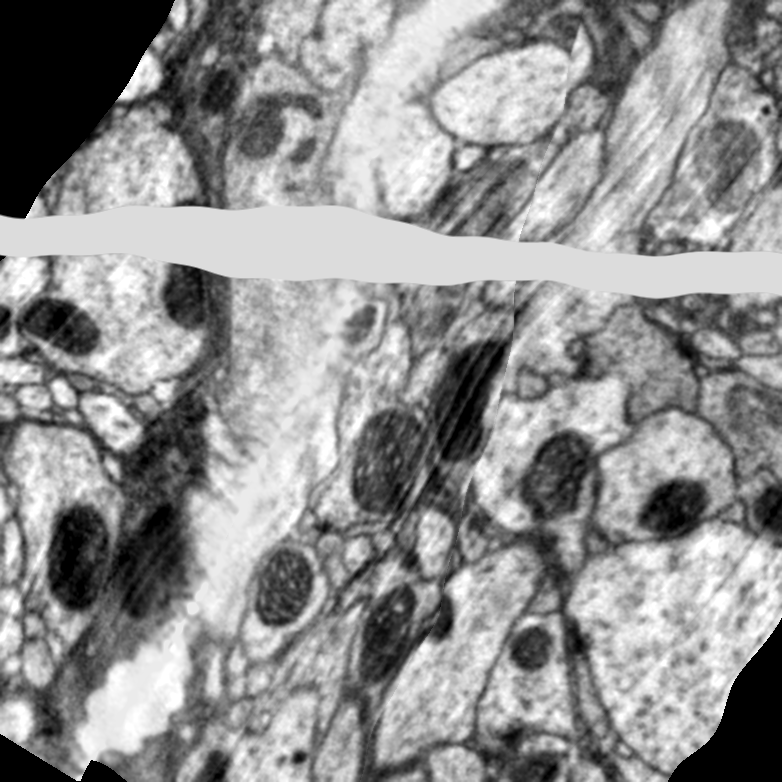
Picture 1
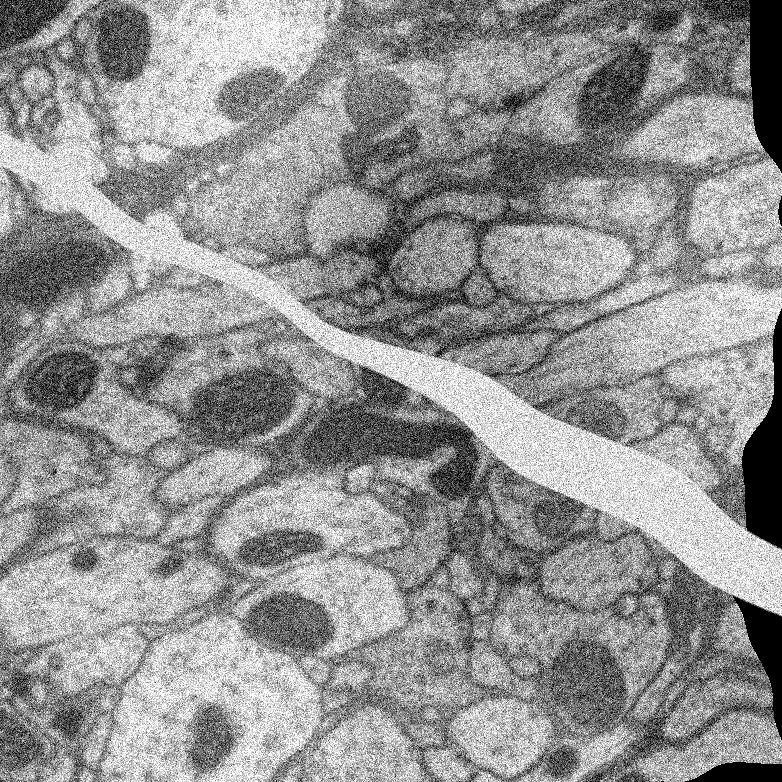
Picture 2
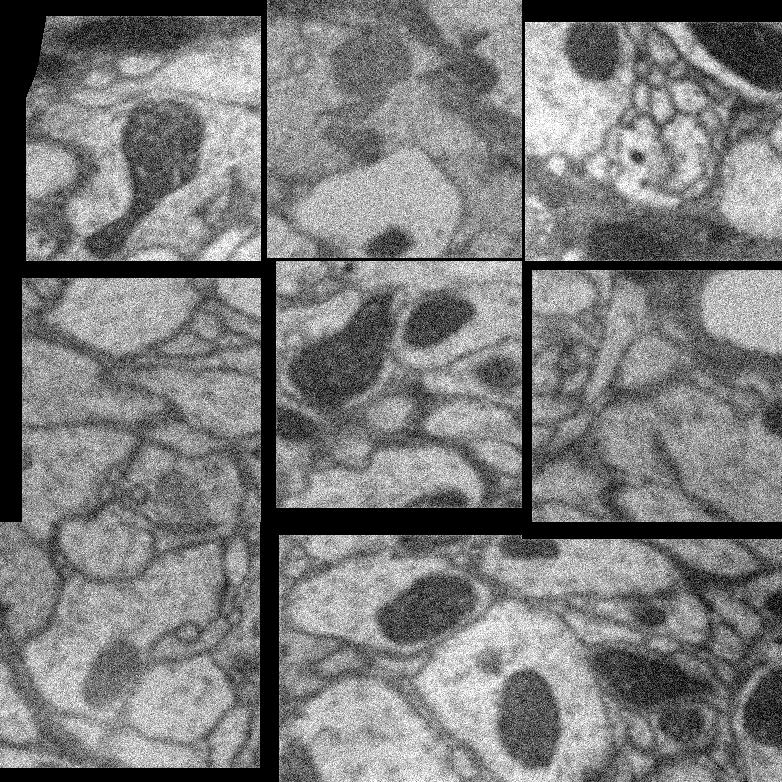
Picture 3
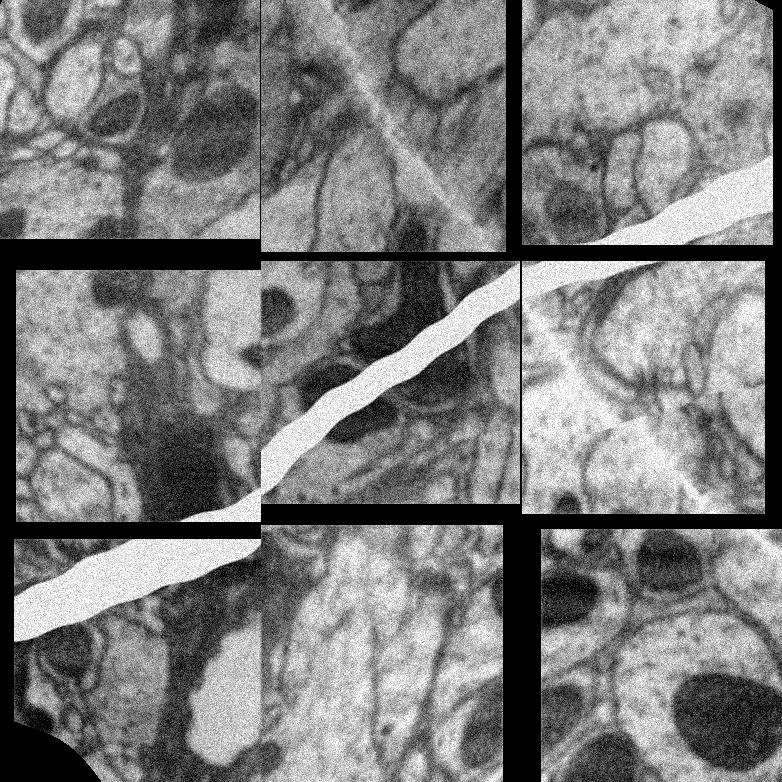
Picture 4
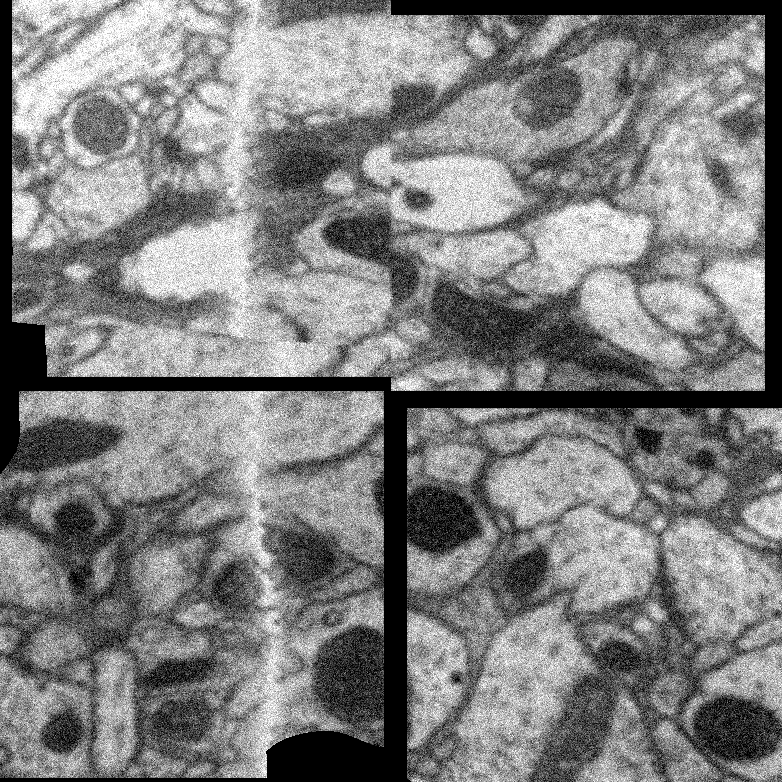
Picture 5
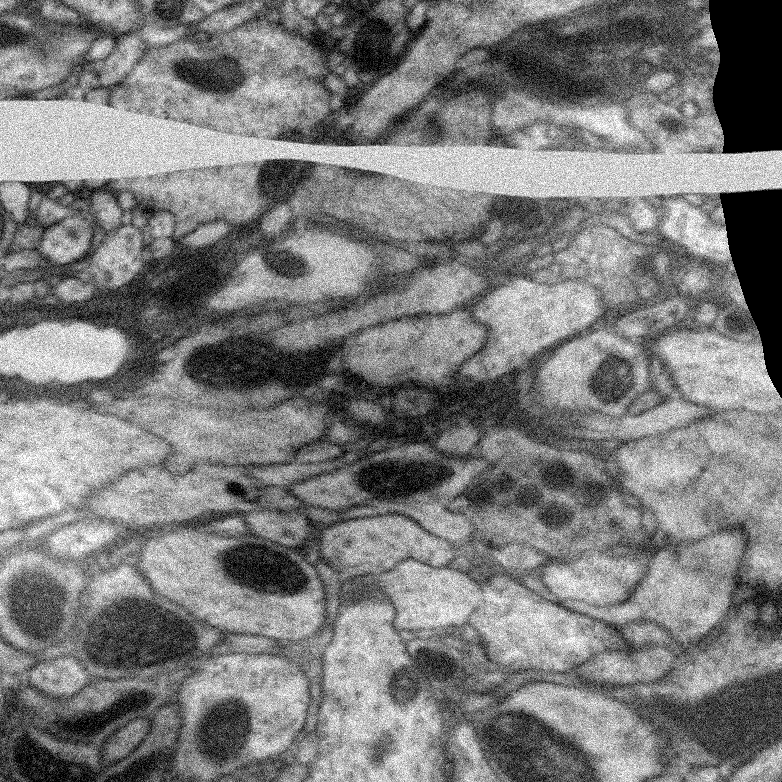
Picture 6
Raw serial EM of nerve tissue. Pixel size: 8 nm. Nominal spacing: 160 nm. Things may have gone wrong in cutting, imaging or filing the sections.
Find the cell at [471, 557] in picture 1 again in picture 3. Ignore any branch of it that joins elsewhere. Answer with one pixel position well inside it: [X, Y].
[499, 457]

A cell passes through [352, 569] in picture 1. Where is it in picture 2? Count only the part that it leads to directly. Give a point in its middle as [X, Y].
[61, 380]

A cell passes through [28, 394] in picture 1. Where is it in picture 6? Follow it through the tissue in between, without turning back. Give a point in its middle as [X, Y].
[104, 204]

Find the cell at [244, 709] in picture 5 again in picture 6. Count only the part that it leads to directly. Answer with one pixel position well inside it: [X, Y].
[125, 741]

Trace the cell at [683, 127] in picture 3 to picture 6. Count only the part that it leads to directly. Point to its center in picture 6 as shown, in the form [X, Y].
[66, 243]

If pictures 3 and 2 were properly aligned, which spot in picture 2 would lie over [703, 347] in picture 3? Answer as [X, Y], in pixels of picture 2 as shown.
[19, 371]

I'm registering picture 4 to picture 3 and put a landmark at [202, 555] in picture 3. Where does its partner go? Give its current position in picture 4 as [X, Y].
[624, 327]

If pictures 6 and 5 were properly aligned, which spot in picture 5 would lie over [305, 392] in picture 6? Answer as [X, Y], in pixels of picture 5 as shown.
[409, 284]

